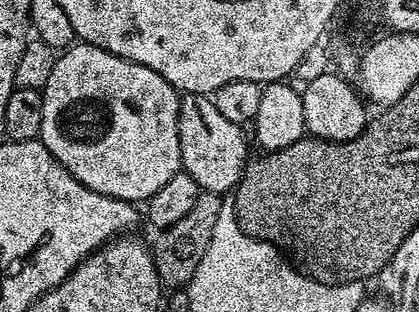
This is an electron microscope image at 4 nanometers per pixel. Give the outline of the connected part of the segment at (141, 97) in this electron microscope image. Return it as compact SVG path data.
M73 43L57 56L54 71L46 79L39 140L78 183L133 203L147 202L154 191L181 172L178 111L181 94L158 71L122 59L102 47Z

